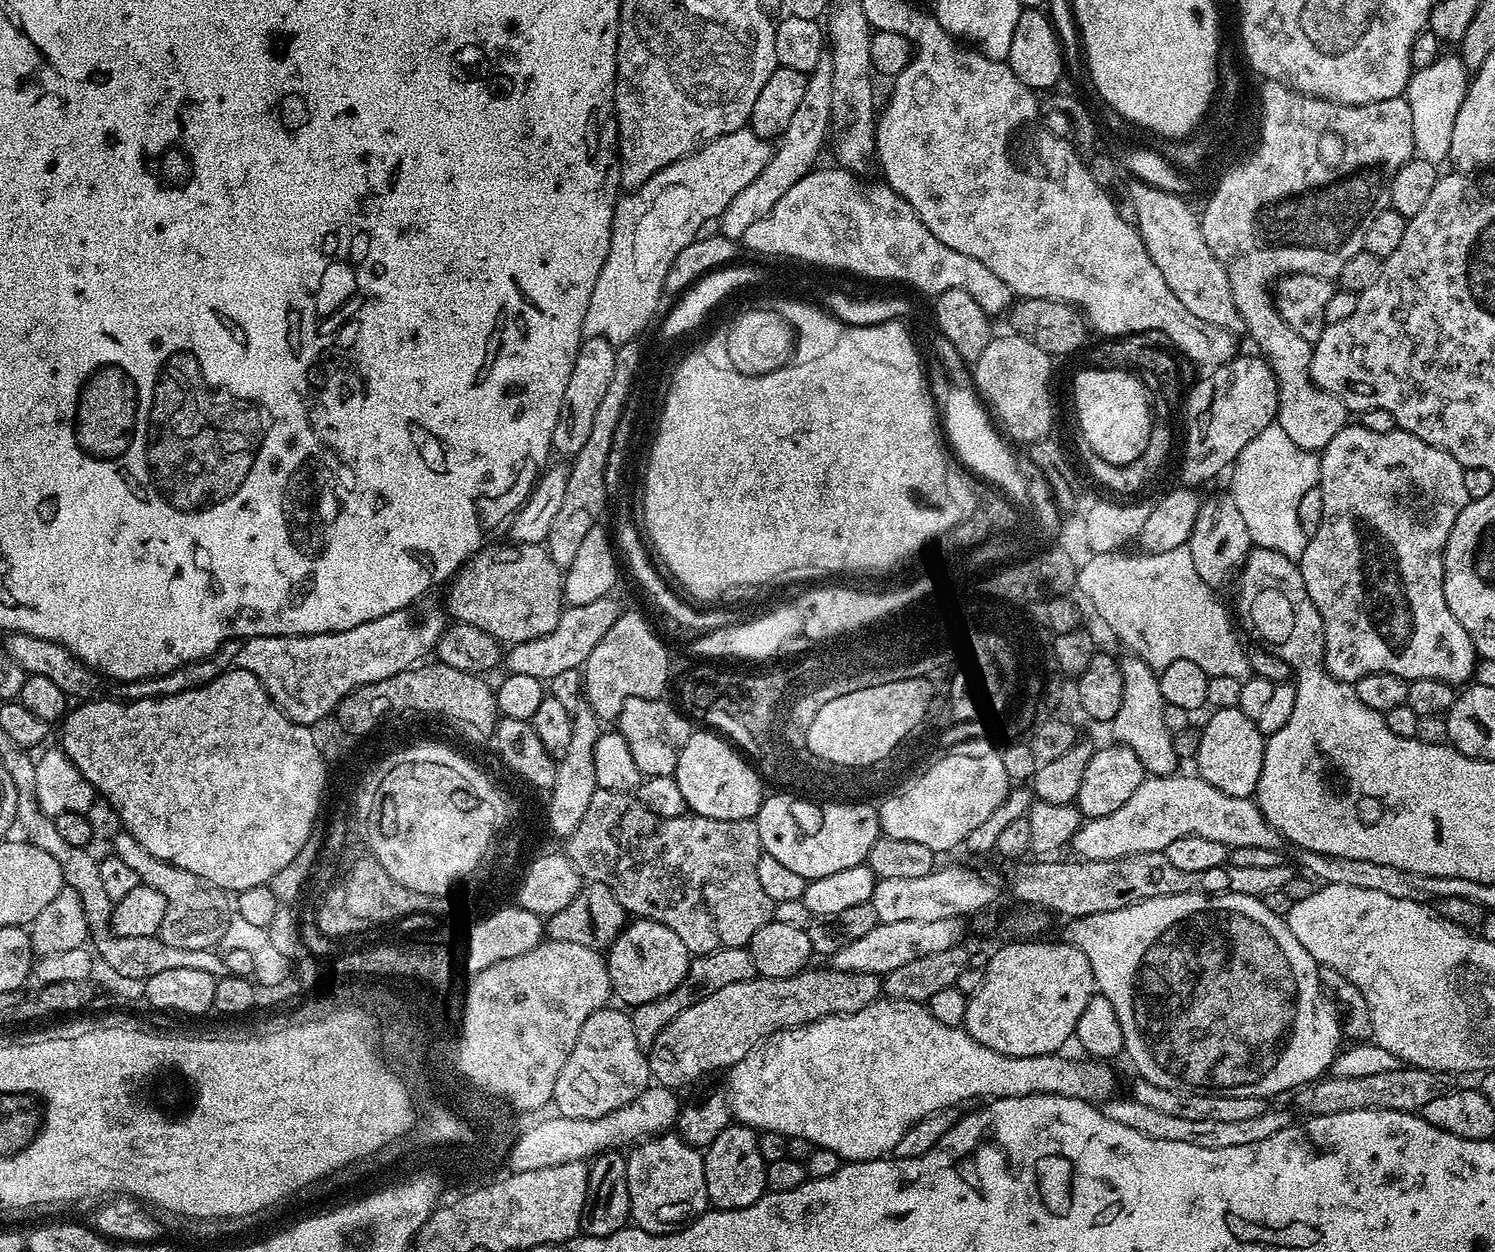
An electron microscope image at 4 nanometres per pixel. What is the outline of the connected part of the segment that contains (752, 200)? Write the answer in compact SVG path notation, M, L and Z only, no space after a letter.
M825 54L814 71L807 73L807 77L806 94L802 94L802 102L798 110L794 110L794 114L790 117L790 126L786 126L784 135L779 137L768 165L764 167L762 174L758 174L758 178L754 178L754 182L750 182L750 186L746 186L746 190L742 190L738 198L734 198L734 202L730 202L730 206L726 206L726 210L719 216L719 235L737 242L743 241L746 230L750 230L750 226L754 226L758 218L768 216L770 210L774 210L778 198L782 198L782 194L786 194L786 190L790 190L794 182L798 182L817 167L816 159L824 148L828 127L831 129L834 124L832 119L834 74L831 55Z

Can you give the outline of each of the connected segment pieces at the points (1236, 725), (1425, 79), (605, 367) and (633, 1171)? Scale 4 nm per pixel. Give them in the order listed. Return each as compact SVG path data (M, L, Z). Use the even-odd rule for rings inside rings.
M1238 706L1220 708L1204 724L1200 741L1196 744L1195 771L1210 786L1234 798L1252 798L1256 795L1258 778L1262 774L1266 737L1258 730L1255 720L1246 718Z
M1442 54L1430 66L1415 69L1408 79L1406 99L1410 106L1410 126L1414 132L1415 155L1421 160L1429 160L1431 164L1443 165L1450 154L1450 138L1454 138L1454 118L1458 118L1458 110L1468 92L1470 69L1460 61L1459 55Z
M588 338L583 341L574 358L574 370L570 370L570 382L566 382L564 405L558 414L558 422L552 435L552 452L555 455L571 458L582 450L586 438L590 435L590 425L594 422L594 413L602 403L602 397L610 386L610 378L614 378L614 362L616 348L608 340Z
M672 1130L639 1141L627 1153L626 1186L630 1194L631 1223L647 1232L674 1232L710 1208L701 1149L690 1146Z

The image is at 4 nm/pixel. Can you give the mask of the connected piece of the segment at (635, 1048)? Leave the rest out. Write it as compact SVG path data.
M605 1006L582 1022L578 1042L574 1042L570 1058L558 1070L552 1104L566 1118L602 1118L635 1100L649 1084L648 1058L645 1049L638 1046L638 1038L634 1038L629 1015Z

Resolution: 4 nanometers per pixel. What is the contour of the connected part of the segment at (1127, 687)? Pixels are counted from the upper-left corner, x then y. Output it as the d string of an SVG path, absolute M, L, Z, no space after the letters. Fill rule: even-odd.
M1131 654L1124 656L1119 659L1123 680L1122 701L1108 726L1108 730L1112 732L1111 739L1133 750L1145 773L1173 775L1177 771L1178 754L1174 746L1174 736L1166 730L1162 721L1165 700L1159 688L1157 673L1145 660Z

